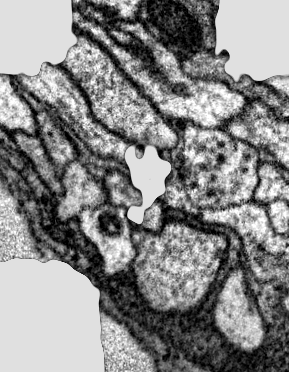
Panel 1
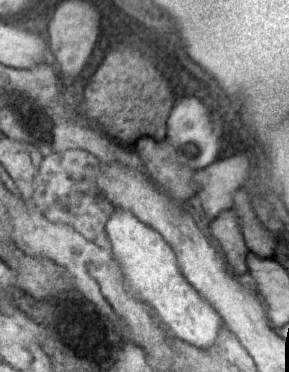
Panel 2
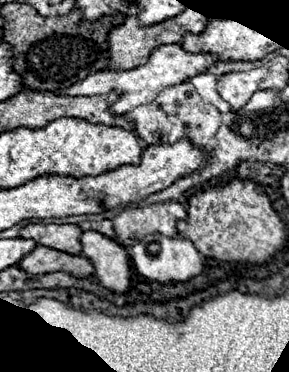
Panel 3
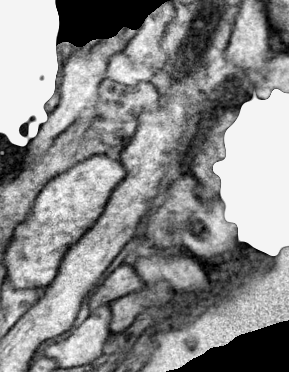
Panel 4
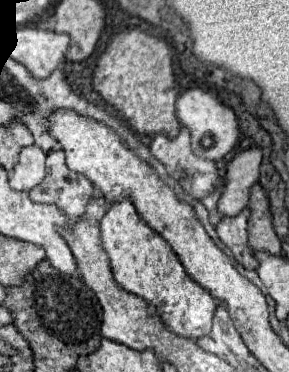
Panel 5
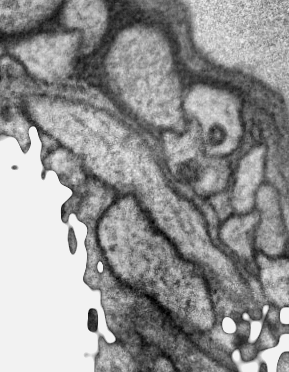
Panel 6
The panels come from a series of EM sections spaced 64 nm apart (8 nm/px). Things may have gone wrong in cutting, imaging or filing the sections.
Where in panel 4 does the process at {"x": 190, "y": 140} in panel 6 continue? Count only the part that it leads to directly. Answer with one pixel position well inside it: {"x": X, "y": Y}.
{"x": 164, "y": 231}

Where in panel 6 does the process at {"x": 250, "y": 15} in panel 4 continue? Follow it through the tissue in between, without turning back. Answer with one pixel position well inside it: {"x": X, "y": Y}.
{"x": 55, "y": 58}

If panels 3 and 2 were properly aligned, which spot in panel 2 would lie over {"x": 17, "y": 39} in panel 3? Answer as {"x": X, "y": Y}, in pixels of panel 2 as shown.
{"x": 80, "y": 370}

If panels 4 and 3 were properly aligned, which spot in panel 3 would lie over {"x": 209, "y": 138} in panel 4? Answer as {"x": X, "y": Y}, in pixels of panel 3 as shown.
{"x": 225, "y": 197}

